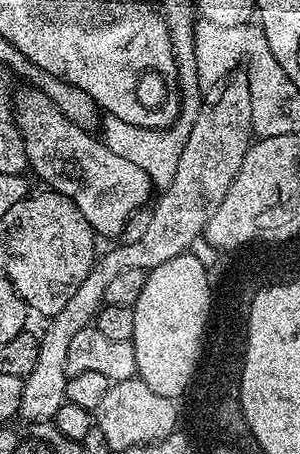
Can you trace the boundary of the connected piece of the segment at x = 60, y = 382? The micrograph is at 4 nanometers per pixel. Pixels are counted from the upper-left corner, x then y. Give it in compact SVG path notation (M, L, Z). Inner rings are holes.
M238 80L235 86L229 86L221 91L223 94L215 102L207 101L196 116L196 124L192 132L188 132L184 152L180 152L176 176L172 176L172 184L161 191L162 196L142 235L135 242L120 247L115 254L101 255L72 299L49 319L44 334L39 337L36 366L23 379L25 386L19 410L19 417L23 421L51 421L55 419L57 410L67 402L68 347L76 333L95 321L104 304L104 292L117 273L127 268L140 268L148 272L172 260L172 256L187 253L193 247L190 245L203 237L208 220L216 208L220 208L224 196L228 196L228 188L232 188L240 172L240 164L244 164L244 156L255 137L252 128L252 96L245 81Z

